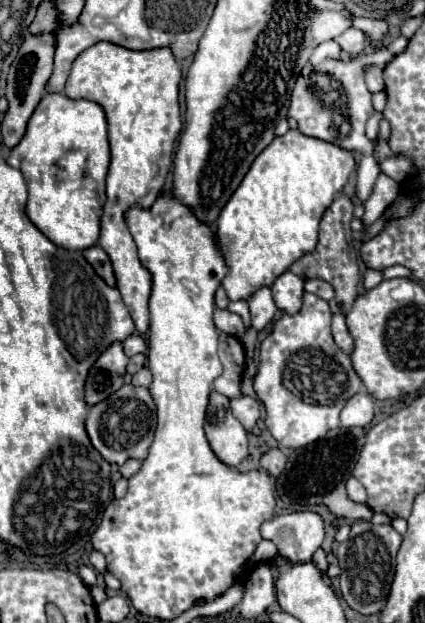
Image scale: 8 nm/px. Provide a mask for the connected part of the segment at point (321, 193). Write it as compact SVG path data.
M297 130L275 138L257 156L217 220L219 248L229 268L223 278L229 300L251 298L259 288L271 286L295 260L315 250L323 212L331 206L353 170L355 160L351 152L301 136Z

